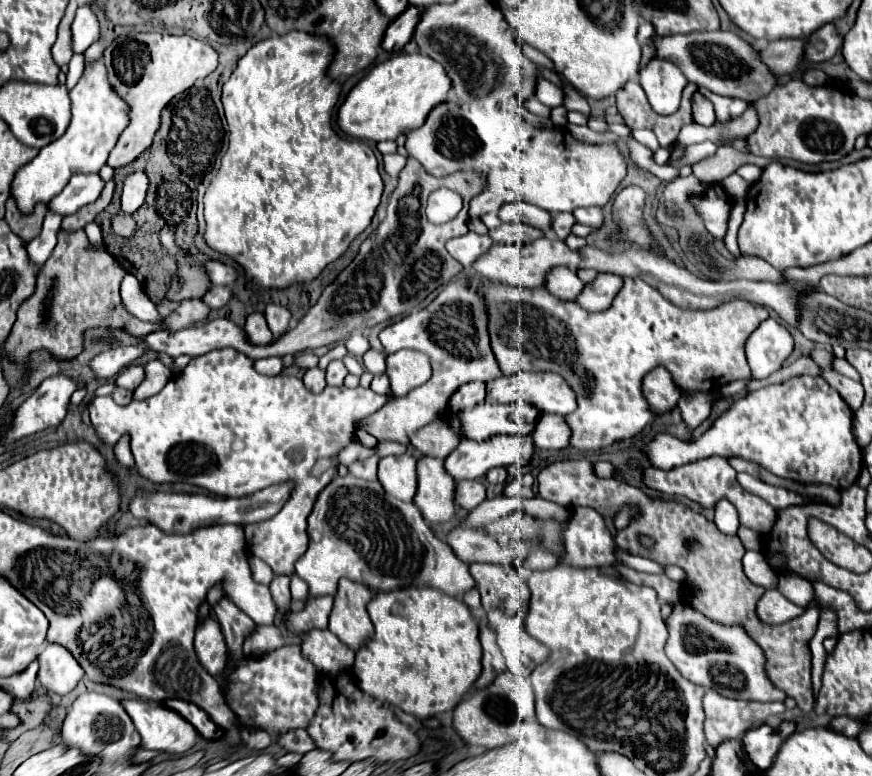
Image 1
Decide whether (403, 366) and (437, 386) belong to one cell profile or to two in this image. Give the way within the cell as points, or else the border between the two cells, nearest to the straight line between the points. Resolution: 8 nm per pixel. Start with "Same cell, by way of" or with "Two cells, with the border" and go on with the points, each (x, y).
Two cells, with the border (388, 403), (390, 400), (403, 398), (411, 390), (421, 387), (430, 381), (433, 369), (430, 357), (421, 352), (421, 350), (401, 350), (387, 356)

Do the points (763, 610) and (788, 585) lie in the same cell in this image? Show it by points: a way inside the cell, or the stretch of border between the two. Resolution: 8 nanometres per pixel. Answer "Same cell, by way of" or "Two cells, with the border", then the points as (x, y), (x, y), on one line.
Two cells, with the border (776, 589), (788, 601), (794, 602), (797, 606), (804, 609)

